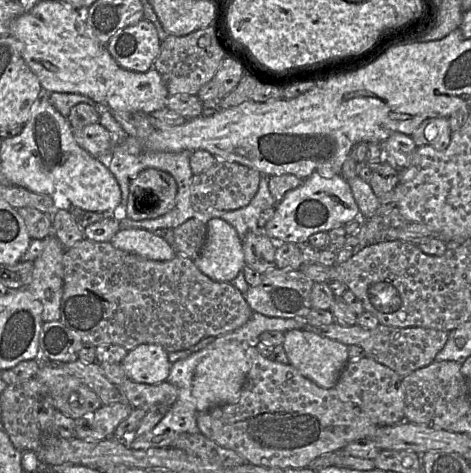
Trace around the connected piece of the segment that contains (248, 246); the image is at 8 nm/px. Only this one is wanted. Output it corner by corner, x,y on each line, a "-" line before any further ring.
248,232
242,240
245,265
264,275
276,268
277,243
267,235

